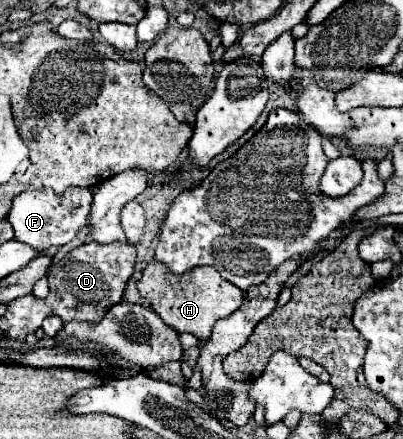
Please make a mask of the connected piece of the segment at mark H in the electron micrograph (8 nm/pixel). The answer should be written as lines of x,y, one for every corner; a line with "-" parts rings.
152,262
144,270
136,286
140,296
150,302
154,312
170,328
174,328
180,334
188,332
196,336
200,342
206,342
210,338
212,328
220,318
226,318
232,312
236,312
246,300
244,292
240,292
230,282
226,282
212,266
198,266
176,276
176,274
168,274
168,270
164,270
164,266
160,266
158,262

